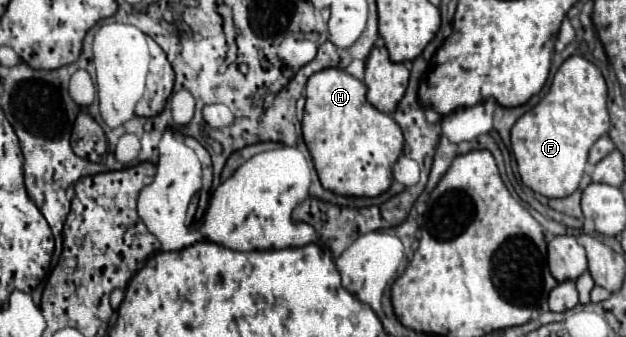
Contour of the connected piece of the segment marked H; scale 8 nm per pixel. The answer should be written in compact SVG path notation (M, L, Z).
M342 69L314 73L306 85L302 133L320 183L336 195L378 197L392 185L392 167L402 155L404 135L392 115L366 105L366 85Z

